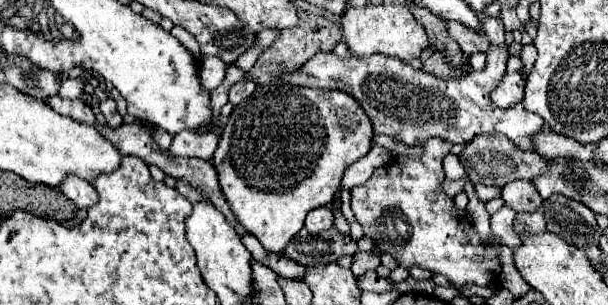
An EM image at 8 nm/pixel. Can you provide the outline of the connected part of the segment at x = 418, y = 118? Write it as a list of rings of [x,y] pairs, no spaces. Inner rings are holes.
[[[491,17],[485,19],[483,31],[493,39],[493,53],[487,53],[483,71],[471,71],[459,79],[441,79],[383,55],[341,59],[333,53],[317,53],[301,71],[285,75],[283,81],[313,89],[341,89],[353,95],[373,121],[377,135],[389,135],[405,145],[421,145],[431,137],[441,137],[451,143],[469,143],[481,133],[503,133],[513,143],[519,143],[521,151],[535,151],[533,137],[543,131],[543,119],[525,109],[499,109],[489,99],[489,93],[505,75],[505,59],[509,59],[509,55],[505,55],[505,27],[499,19]]]

